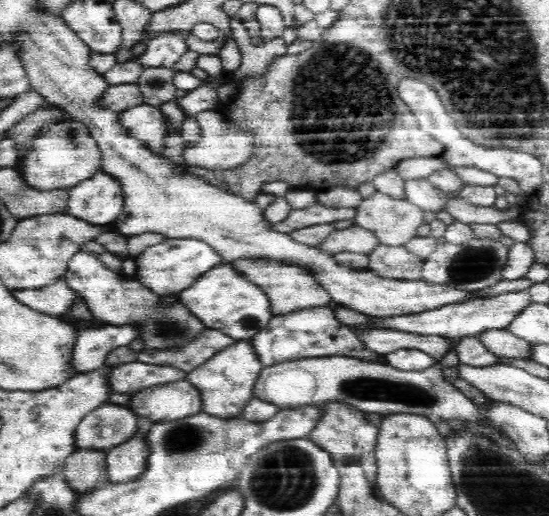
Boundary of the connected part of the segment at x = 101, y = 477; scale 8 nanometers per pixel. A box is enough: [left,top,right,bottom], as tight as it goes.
[64,450,109,493]

